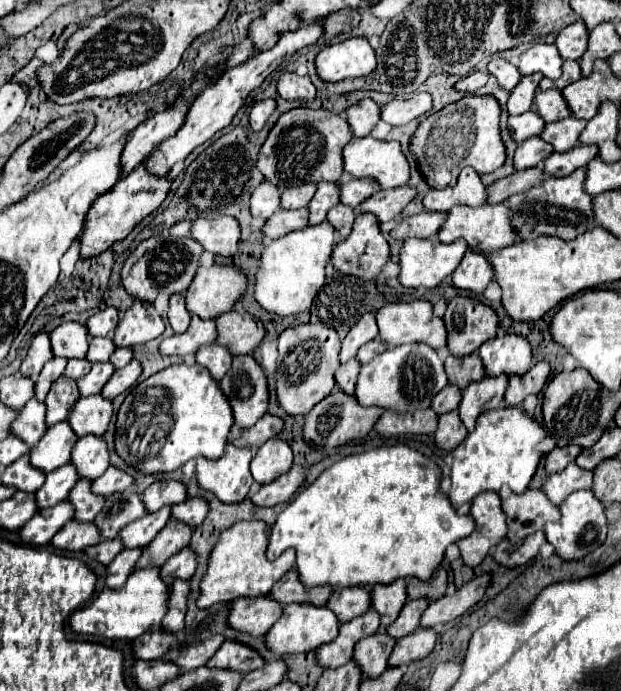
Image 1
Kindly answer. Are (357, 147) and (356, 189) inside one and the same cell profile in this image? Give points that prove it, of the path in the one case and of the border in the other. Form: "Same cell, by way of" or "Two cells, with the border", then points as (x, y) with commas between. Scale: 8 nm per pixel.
Two cells, with the border (354, 179), (367, 177), (375, 178), (379, 182), (380, 188)

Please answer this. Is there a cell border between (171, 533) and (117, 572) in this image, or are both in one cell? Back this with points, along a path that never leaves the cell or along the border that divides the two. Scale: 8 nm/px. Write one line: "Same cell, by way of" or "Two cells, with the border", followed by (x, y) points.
Two cells, with the border (135, 569), (136, 564), (139, 562), (140, 556), (142, 556), (143, 554), (144, 547)

